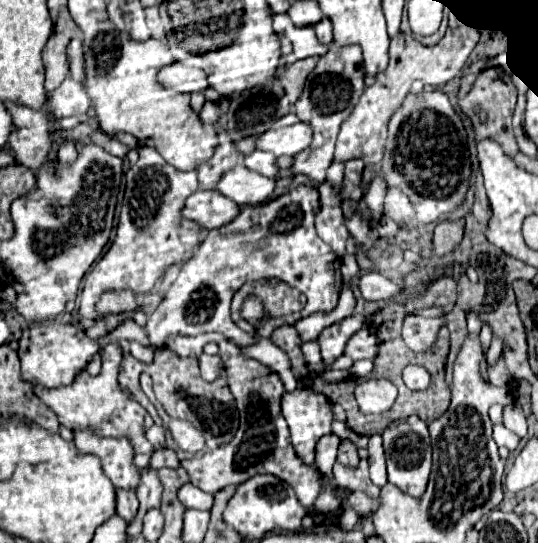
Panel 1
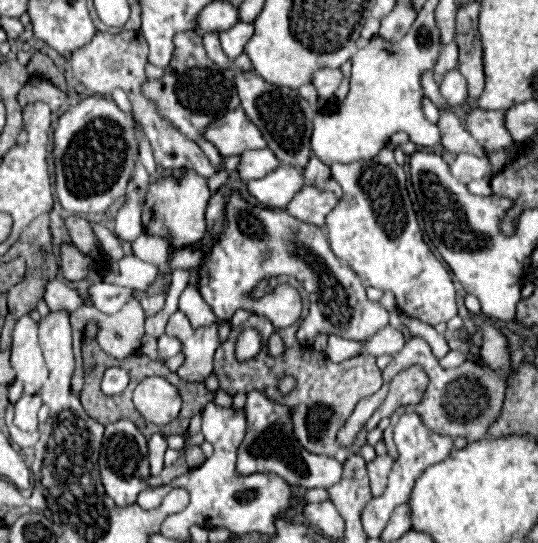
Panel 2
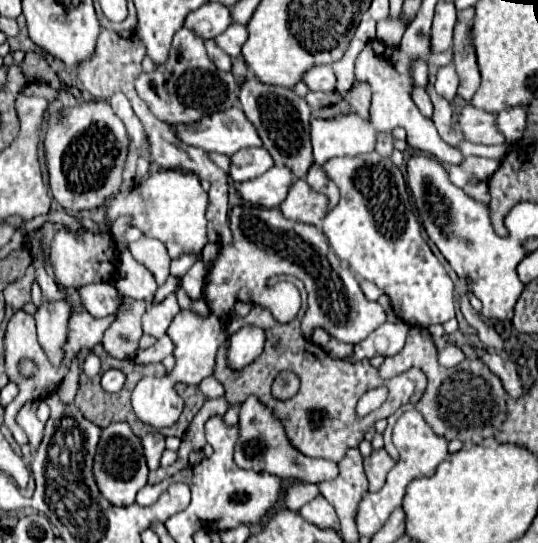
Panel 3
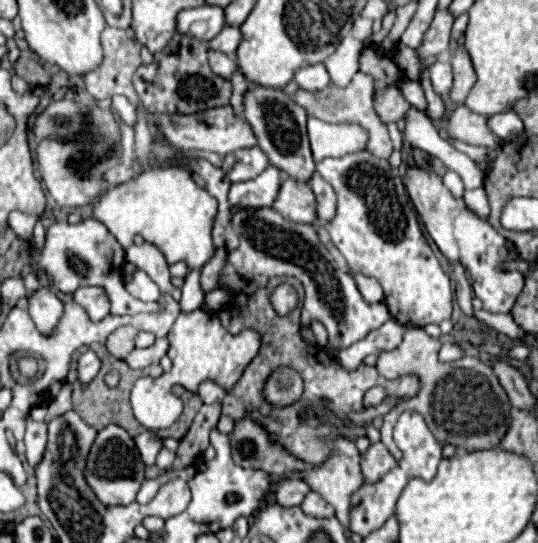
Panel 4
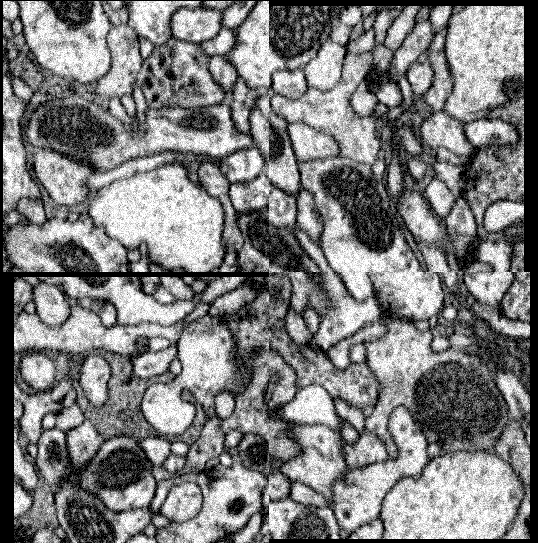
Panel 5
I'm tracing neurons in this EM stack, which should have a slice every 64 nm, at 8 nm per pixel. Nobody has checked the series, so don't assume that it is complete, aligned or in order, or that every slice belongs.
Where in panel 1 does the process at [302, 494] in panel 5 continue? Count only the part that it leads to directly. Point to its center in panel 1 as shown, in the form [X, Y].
[195, 523]

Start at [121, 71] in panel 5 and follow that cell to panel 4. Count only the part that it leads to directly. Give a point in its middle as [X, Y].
[122, 50]

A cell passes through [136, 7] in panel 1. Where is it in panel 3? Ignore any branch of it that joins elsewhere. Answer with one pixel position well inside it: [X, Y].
[389, 31]

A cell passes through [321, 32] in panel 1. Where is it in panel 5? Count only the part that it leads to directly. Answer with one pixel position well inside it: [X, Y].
[225, 76]

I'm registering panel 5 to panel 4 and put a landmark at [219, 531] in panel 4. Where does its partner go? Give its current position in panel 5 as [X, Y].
[232, 536]

